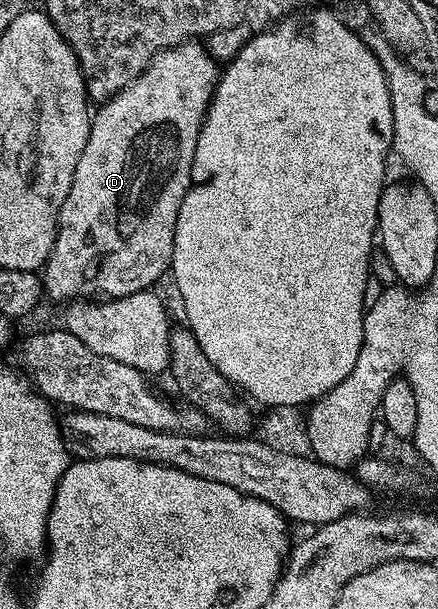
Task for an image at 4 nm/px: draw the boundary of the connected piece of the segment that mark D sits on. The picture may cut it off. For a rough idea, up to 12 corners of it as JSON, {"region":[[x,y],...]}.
{"region":[[166,48],[93,113],[54,300],[170,272],[219,61]]}

